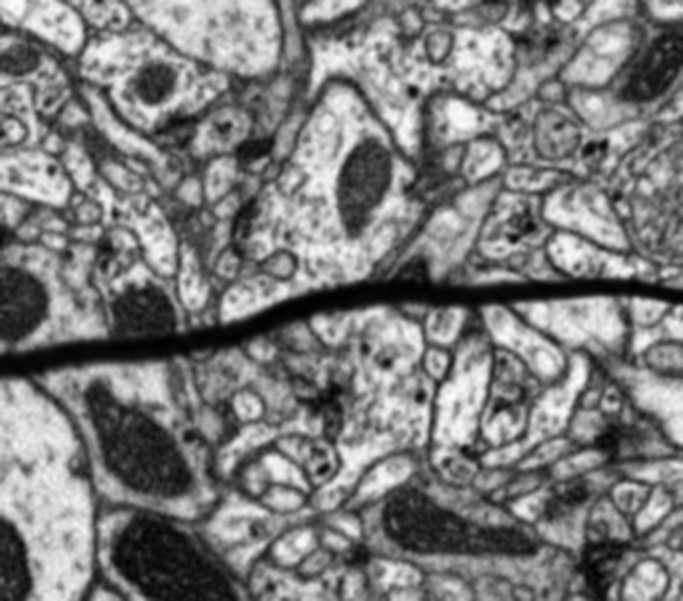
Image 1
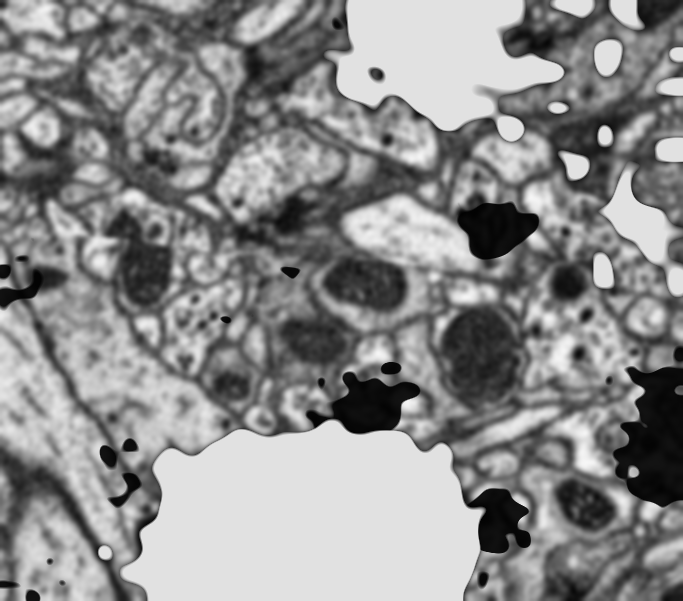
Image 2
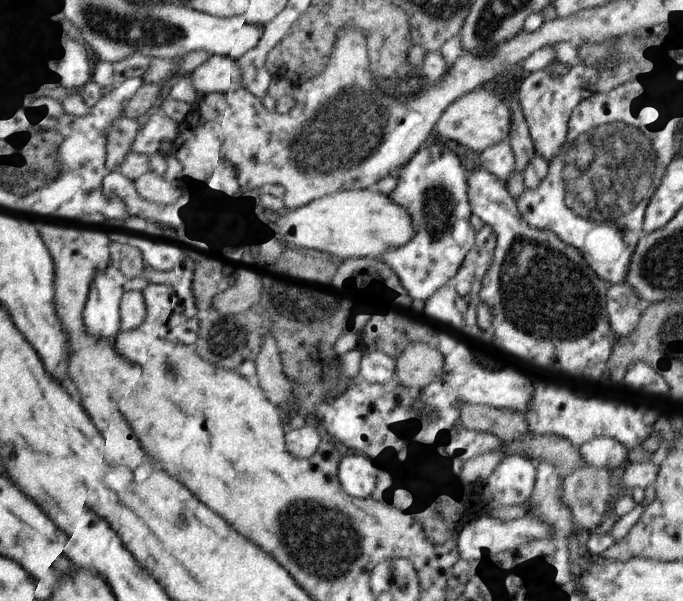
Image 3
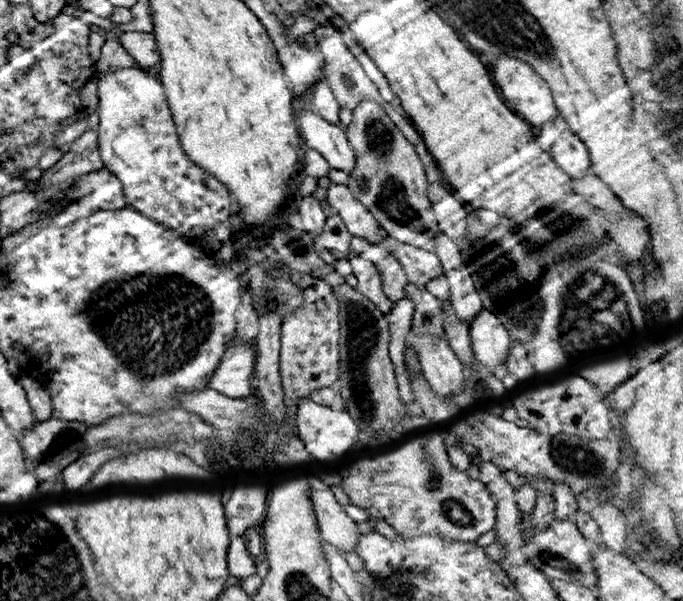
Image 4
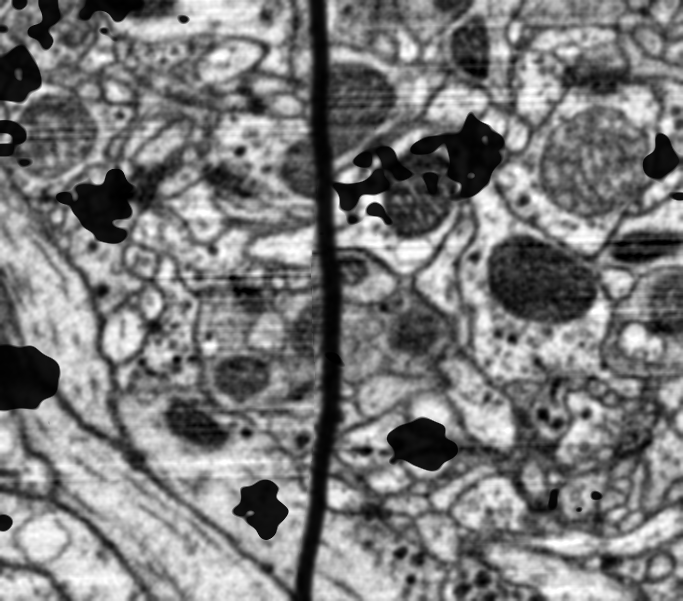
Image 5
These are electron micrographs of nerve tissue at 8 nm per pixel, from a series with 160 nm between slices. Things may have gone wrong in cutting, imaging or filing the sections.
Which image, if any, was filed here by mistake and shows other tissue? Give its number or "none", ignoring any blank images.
4

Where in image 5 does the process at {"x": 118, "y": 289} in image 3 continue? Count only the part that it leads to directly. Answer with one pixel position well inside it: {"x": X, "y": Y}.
{"x": 125, "y": 331}

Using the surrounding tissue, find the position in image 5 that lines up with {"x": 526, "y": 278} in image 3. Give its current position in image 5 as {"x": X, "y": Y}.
{"x": 512, "y": 261}

